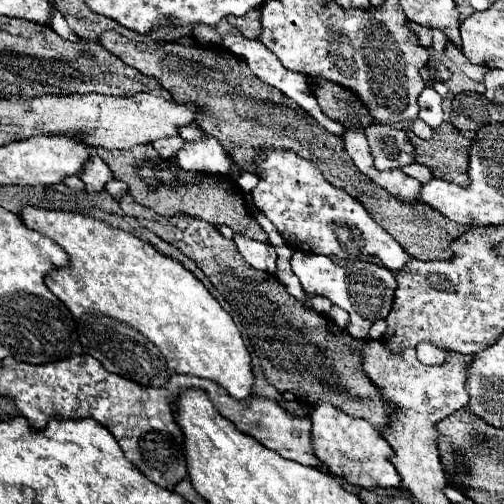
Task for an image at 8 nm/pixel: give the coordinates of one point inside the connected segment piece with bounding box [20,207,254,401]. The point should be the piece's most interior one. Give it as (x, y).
(143, 315)

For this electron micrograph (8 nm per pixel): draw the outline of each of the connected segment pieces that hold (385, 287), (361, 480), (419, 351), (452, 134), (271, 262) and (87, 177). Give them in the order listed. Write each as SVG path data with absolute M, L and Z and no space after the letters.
M294 251L290 259L294 275L302 281L302 287L312 293L312 295L324 295L328 297L334 305L342 307L344 311L350 313L350 323L348 323L348 333L356 339L366 339L368 329L376 319L386 319L386 315L392 309L394 303L394 291L396 291L396 277L390 269L384 265L368 263L368 261L356 261L350 267L340 267L332 263L330 257L324 255L312 255L304 251Z
M316 403L310 409L312 419L312 447L316 457L334 473L344 475L352 485L374 489L378 487L398 487L400 475L392 465L392 447L368 425L364 419L348 417L330 403Z
M420 343L416 347L416 355L418 359L424 363L424 365L436 365L436 363L442 363L446 359L446 351L448 349L442 349L442 347L436 347L432 343Z
M446 123L434 129L432 139L428 141L414 133L408 133L408 137L416 149L416 163L432 169L436 179L446 179L460 187L468 185L468 149L472 145L468 137Z
M234 233L234 243L238 247L238 253L250 267L266 273L276 271L276 251L270 243L260 243L240 233Z
M96 155L96 157L92 157L92 159L86 163L86 167L84 167L80 179L86 183L86 191L88 191L88 193L102 193L102 191L104 191L104 185L106 185L108 181L112 181L112 171L110 171L108 165L104 165L104 161Z

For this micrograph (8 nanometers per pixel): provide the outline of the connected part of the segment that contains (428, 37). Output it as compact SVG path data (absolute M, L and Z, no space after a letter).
M410 23L410 29L418 35L420 45L424 45L424 47L430 47L430 45L432 45L432 33L430 33L428 27L422 27L422 25L416 25L416 23Z

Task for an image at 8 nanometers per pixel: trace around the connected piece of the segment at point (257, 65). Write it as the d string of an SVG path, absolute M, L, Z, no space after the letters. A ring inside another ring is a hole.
M228 33L228 35L224 35L222 39L224 39L224 45L226 45L234 55L238 55L242 61L248 63L248 67L252 69L252 73L256 73L256 77L260 77L260 81L270 83L272 87L280 89L286 97L294 99L308 115L312 115L320 125L324 125L324 129L328 129L328 133L334 133L334 135L338 135L338 137L344 135L344 125L342 125L342 123L336 123L336 121L332 121L332 119L328 119L328 117L322 113L320 105L316 103L316 99L314 99L312 91L310 91L310 81L308 81L308 77L304 77L302 73L296 73L296 71L290 71L290 69L282 67L282 63L278 61L278 57L276 57L268 47L260 45L260 41L246 39L246 37L242 37L240 33Z

